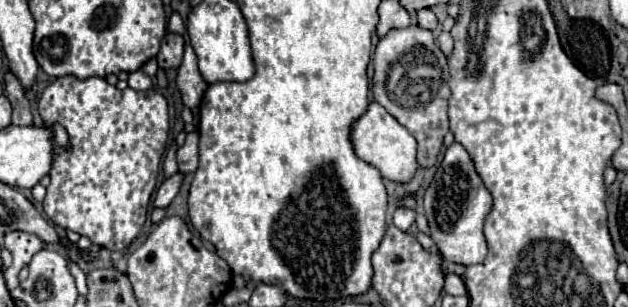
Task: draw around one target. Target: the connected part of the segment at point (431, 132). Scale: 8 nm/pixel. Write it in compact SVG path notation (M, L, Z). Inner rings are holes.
M418 25L406 29L390 29L374 51L374 99L418 141L418 163L430 167L442 149L442 139L448 133L448 63L446 55L434 41L432 31ZM400 79L412 81L402 83Z

